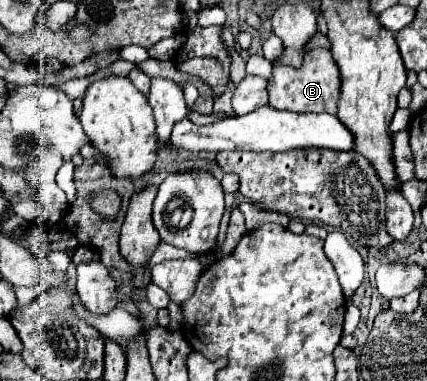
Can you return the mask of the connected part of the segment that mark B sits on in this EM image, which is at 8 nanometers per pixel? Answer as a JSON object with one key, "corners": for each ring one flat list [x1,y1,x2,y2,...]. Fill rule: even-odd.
{"corners":[[326,48,310,50,304,56,304,66,300,70,294,70,290,66,274,64,274,80,268,82,270,106,274,106,278,110,290,110,290,112,328,112,328,114,336,114,338,92,340,92,338,68,332,60,330,50,326,50]]}

